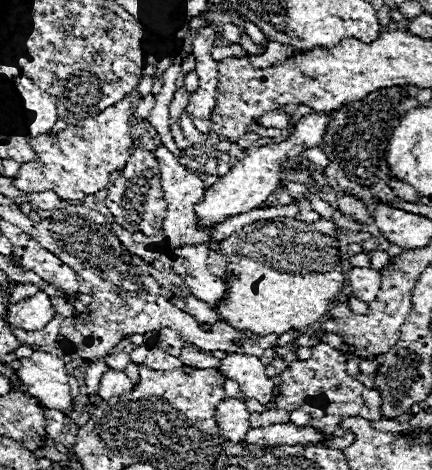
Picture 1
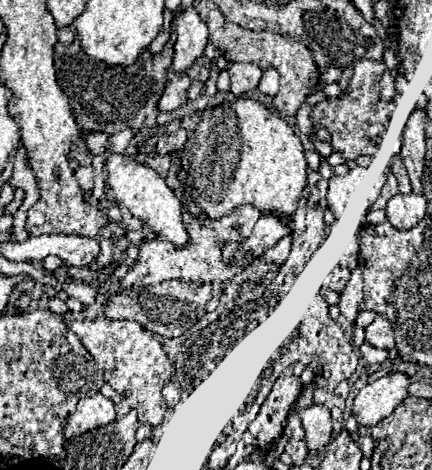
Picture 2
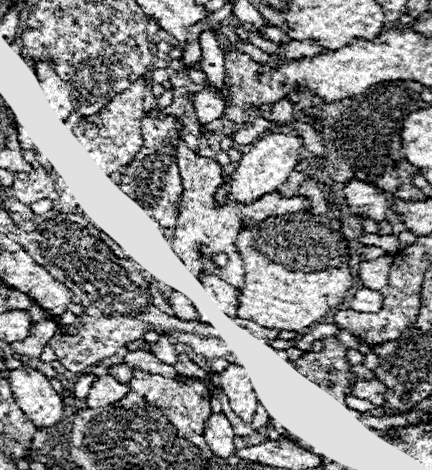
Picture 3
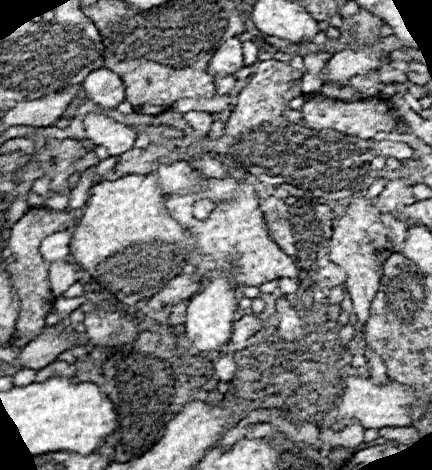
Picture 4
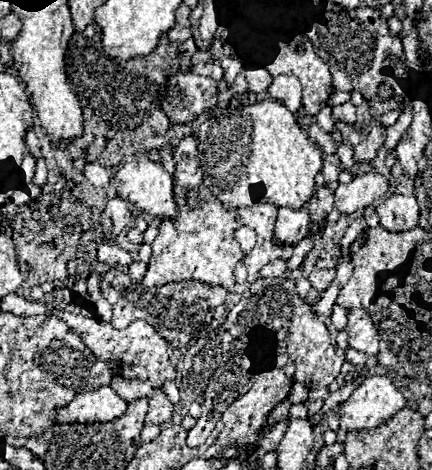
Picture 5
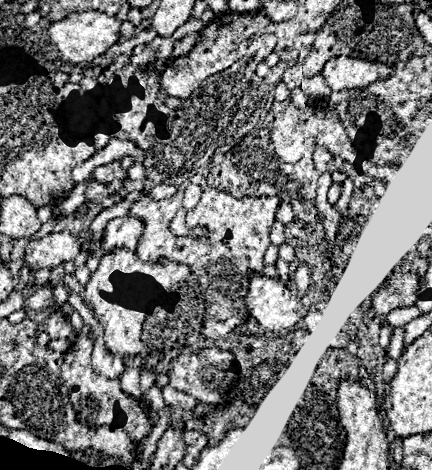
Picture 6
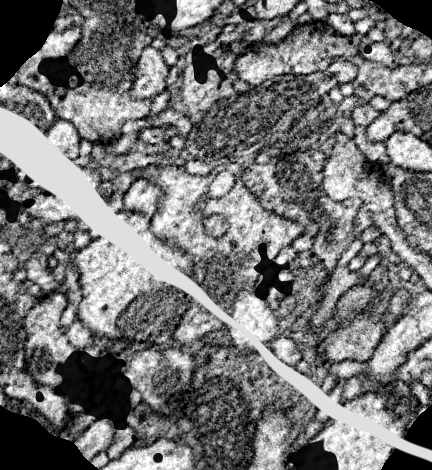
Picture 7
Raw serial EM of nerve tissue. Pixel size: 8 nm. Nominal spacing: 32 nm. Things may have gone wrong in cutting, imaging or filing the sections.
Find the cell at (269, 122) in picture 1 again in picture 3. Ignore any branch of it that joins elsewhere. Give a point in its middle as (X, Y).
(283, 112)

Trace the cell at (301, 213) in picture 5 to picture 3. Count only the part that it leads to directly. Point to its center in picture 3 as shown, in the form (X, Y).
(222, 298)

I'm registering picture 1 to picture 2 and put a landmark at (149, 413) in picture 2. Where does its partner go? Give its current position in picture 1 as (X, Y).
(31, 174)

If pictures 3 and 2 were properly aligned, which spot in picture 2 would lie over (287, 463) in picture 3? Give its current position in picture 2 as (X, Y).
(420, 133)

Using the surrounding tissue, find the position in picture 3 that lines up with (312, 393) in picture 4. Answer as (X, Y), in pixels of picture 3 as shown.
(221, 44)

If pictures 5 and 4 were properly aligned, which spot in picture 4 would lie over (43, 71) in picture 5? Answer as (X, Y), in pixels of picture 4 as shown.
(163, 467)

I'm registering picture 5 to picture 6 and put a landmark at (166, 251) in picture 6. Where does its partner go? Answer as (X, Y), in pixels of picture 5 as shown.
(249, 211)

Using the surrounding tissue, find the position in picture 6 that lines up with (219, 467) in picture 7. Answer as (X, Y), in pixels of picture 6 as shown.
(320, 455)

